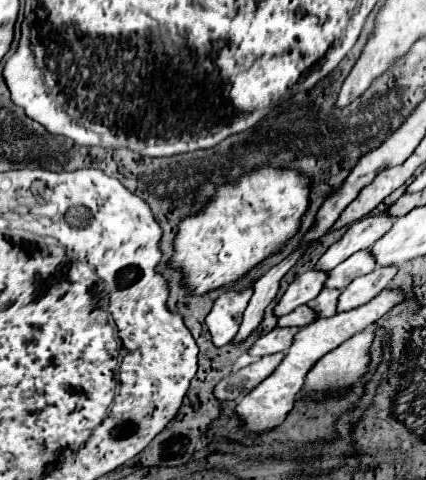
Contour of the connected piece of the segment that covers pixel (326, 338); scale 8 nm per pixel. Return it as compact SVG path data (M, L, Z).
M383 290L379 296L375 296L371 302L363 304L361 308L355 308L355 310L349 310L349 312L341 312L341 314L335 314L331 318L325 318L323 322L313 322L305 328L301 328L295 338L293 338L293 344L291 348L287 350L285 358L281 360L281 364L273 370L271 376L267 376L259 386L255 386L237 406L235 406L235 412L243 418L245 422L245 432L249 434L259 434L259 432L267 432L275 426L279 426L289 410L293 408L293 398L295 394L303 388L303 382L305 382L305 376L307 372L311 370L311 366L315 366L317 360L321 360L327 352L335 350L339 344L343 344L345 340L349 340L353 334L365 330L371 322L379 320L385 312L389 312L395 304L399 304L403 300L401 296L401 290Z

